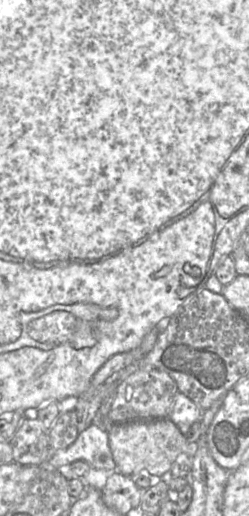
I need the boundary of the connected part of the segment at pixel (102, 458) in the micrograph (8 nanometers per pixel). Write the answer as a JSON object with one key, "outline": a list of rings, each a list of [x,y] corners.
{"outline":[[[99,412],[92,424],[79,433],[72,445],[62,450],[51,451],[47,466],[59,469],[76,461],[86,461],[93,469],[116,471],[108,431],[100,424]]]}

